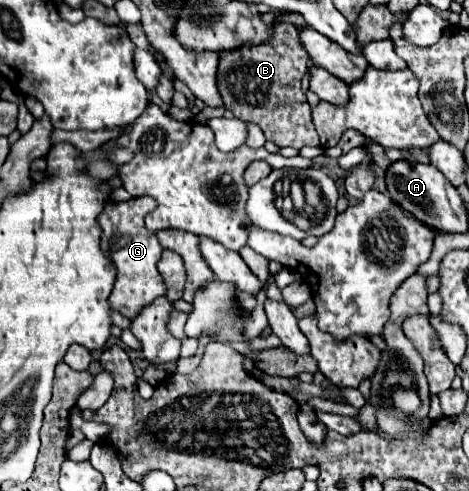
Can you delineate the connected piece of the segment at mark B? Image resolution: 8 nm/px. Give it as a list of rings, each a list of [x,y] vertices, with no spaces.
[[[275,22],[271,36],[265,44],[249,44],[235,48],[233,52],[219,54],[217,88],[227,110],[243,122],[255,122],[267,136],[267,140],[281,146],[319,146],[311,110],[301,90],[301,80],[307,72],[309,56],[303,50],[297,28],[289,22]]]

